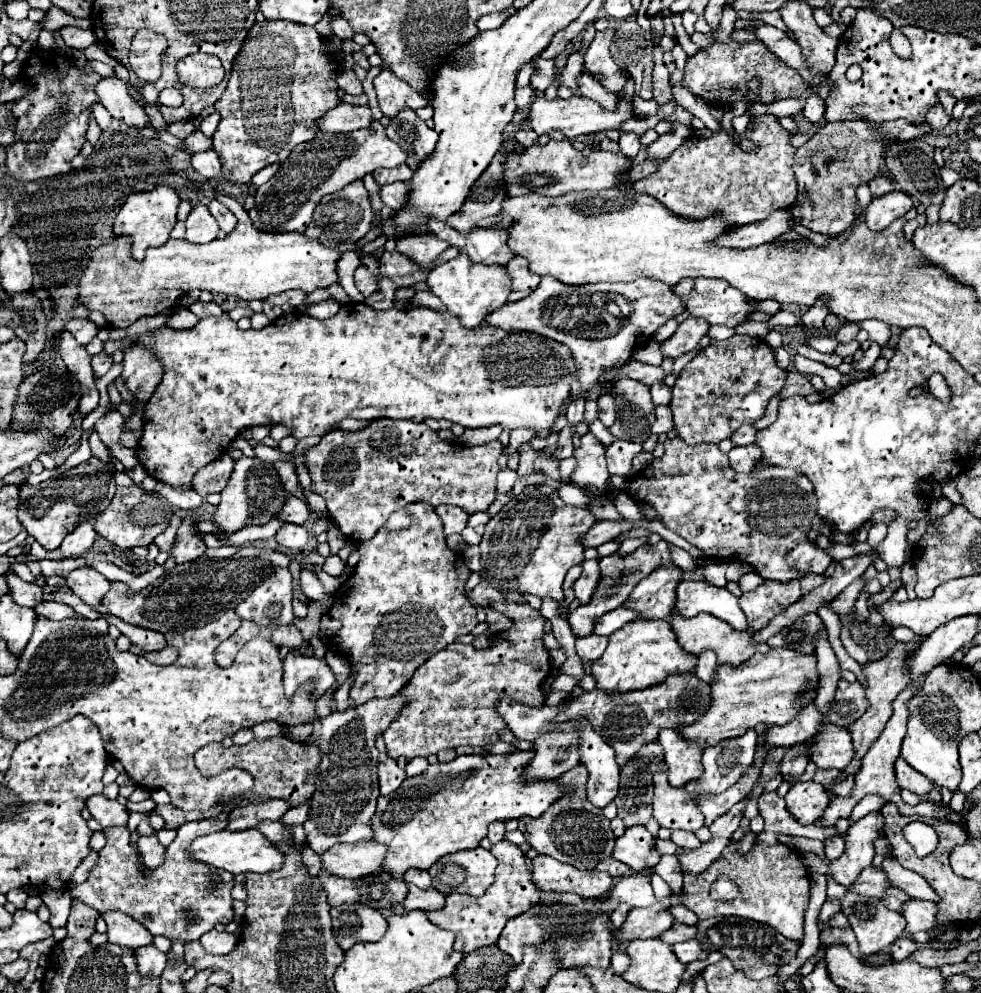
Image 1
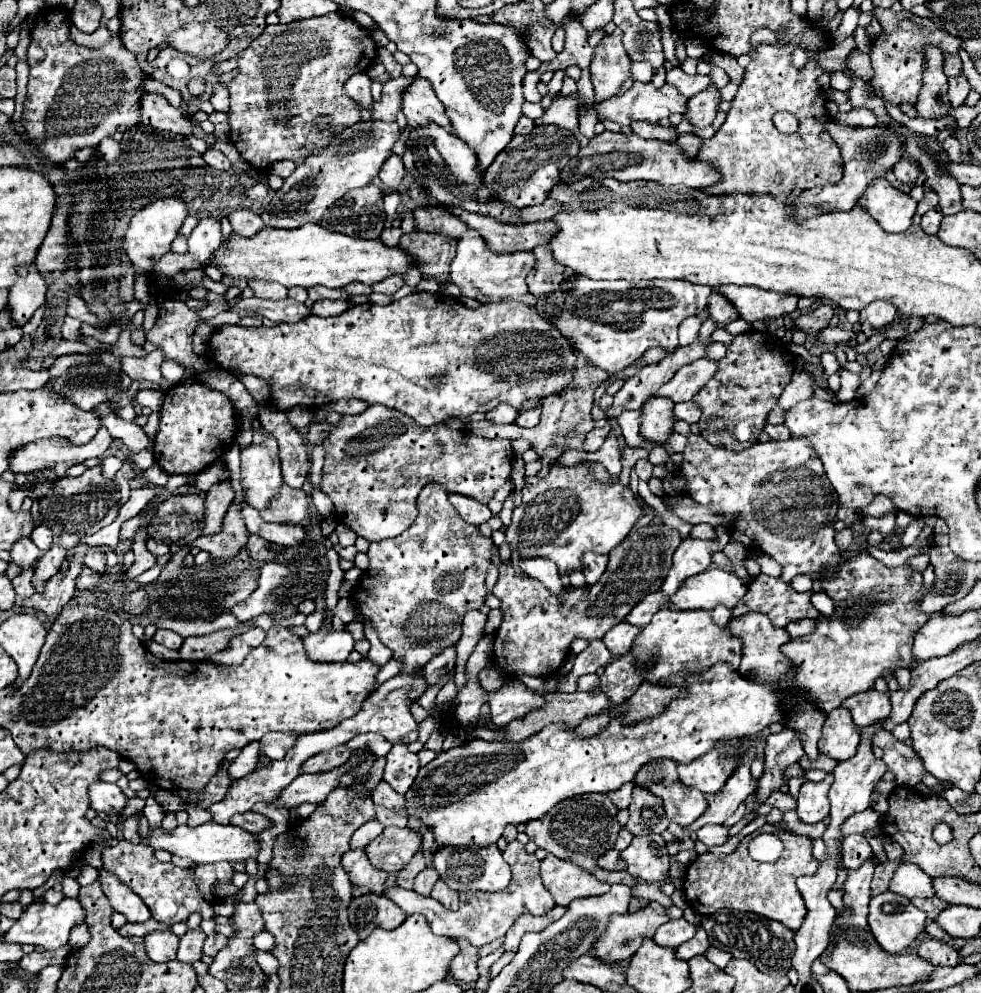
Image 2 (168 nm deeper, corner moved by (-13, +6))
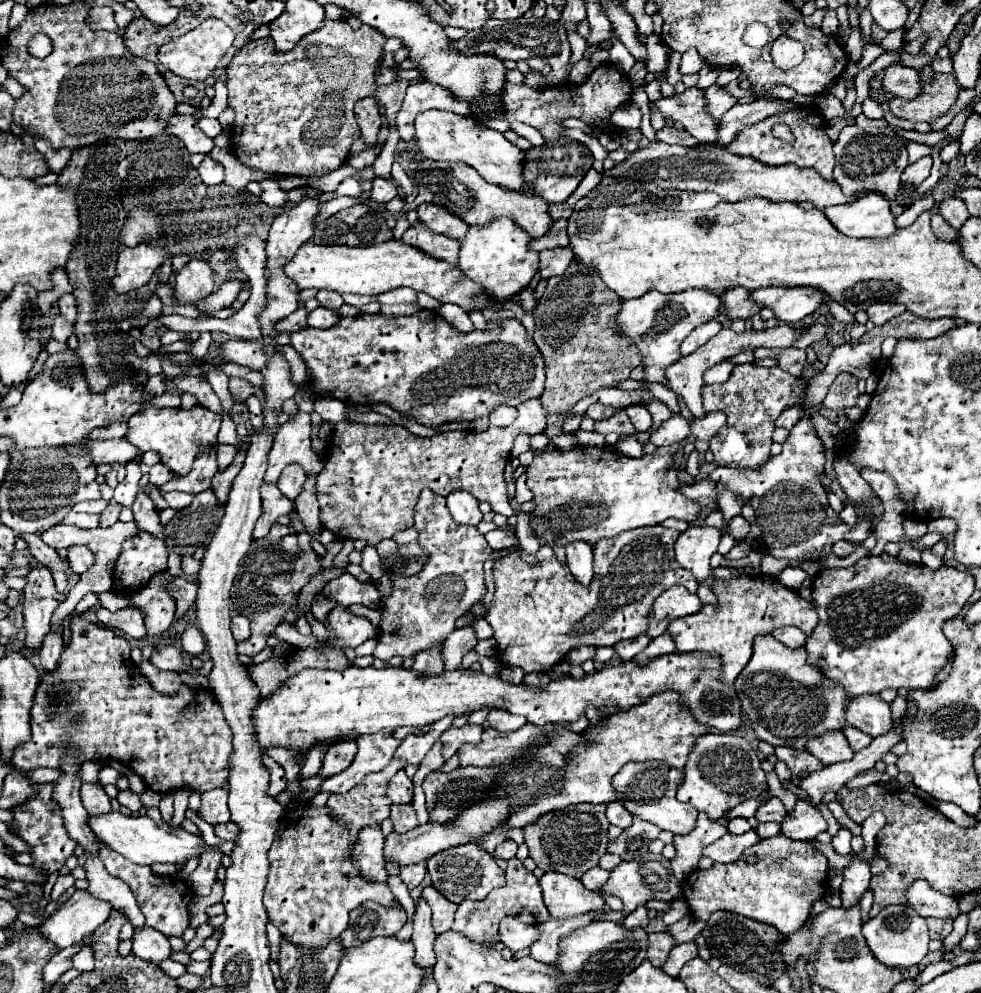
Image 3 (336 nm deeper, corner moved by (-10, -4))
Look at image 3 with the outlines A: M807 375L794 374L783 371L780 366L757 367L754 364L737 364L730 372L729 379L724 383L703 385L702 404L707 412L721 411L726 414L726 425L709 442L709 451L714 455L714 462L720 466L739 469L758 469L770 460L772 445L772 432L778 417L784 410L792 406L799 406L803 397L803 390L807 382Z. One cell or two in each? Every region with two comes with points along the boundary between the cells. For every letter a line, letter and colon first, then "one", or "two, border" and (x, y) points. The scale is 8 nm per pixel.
A: one

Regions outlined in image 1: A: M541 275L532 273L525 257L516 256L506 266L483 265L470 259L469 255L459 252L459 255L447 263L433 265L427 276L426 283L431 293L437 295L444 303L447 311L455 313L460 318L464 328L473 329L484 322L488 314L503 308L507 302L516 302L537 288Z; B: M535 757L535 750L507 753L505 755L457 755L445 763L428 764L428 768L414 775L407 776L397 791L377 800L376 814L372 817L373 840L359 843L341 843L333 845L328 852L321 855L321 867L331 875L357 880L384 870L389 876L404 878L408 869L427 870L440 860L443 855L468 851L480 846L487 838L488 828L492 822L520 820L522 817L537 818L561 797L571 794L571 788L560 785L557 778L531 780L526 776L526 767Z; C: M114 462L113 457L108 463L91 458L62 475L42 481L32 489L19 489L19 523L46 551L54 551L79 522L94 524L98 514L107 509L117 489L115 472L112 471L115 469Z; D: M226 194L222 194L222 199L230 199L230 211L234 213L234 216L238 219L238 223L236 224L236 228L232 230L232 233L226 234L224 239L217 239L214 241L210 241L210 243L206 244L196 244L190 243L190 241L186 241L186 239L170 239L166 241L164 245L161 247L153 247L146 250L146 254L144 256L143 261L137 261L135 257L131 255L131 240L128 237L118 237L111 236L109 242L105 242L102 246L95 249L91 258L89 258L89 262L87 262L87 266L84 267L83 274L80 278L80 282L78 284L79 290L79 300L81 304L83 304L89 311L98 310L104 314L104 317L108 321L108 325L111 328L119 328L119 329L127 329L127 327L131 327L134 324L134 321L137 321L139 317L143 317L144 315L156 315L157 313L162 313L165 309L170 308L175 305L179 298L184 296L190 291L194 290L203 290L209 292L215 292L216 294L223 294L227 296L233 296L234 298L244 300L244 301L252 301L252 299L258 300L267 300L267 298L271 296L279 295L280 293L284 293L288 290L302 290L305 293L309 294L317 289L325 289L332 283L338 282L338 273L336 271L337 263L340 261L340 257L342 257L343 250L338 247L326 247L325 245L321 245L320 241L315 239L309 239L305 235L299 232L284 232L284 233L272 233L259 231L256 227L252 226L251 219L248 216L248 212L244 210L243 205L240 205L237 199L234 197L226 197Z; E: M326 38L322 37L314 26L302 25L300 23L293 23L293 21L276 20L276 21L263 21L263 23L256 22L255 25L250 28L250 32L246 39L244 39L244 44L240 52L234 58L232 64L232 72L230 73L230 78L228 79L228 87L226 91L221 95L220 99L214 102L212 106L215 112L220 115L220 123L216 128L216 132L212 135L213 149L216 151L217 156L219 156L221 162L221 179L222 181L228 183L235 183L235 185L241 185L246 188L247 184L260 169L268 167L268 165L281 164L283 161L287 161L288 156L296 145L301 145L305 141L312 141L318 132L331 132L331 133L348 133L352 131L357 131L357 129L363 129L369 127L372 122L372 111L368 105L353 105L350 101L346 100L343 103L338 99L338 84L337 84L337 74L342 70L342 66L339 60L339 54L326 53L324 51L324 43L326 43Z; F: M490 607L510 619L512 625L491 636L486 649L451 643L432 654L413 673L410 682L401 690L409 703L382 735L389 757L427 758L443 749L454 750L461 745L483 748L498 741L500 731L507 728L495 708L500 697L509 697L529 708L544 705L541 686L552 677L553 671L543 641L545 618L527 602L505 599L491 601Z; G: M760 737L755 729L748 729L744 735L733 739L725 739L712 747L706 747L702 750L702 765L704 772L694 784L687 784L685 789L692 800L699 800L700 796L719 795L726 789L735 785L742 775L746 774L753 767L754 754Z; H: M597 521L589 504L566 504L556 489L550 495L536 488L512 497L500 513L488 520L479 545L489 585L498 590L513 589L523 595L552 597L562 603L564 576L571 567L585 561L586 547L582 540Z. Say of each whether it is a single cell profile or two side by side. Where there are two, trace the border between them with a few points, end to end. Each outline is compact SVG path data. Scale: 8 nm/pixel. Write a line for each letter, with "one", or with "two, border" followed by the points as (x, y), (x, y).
A: two, border (505, 266), (511, 283), (507, 296), (508, 301)
B: two, border (373, 840), (386, 846), (386, 855), (382, 865), (383, 869)
C: one
D: one
E: two, border (340, 101), (318, 120), (318, 128), (321, 131)
F: one
G: one
H: one

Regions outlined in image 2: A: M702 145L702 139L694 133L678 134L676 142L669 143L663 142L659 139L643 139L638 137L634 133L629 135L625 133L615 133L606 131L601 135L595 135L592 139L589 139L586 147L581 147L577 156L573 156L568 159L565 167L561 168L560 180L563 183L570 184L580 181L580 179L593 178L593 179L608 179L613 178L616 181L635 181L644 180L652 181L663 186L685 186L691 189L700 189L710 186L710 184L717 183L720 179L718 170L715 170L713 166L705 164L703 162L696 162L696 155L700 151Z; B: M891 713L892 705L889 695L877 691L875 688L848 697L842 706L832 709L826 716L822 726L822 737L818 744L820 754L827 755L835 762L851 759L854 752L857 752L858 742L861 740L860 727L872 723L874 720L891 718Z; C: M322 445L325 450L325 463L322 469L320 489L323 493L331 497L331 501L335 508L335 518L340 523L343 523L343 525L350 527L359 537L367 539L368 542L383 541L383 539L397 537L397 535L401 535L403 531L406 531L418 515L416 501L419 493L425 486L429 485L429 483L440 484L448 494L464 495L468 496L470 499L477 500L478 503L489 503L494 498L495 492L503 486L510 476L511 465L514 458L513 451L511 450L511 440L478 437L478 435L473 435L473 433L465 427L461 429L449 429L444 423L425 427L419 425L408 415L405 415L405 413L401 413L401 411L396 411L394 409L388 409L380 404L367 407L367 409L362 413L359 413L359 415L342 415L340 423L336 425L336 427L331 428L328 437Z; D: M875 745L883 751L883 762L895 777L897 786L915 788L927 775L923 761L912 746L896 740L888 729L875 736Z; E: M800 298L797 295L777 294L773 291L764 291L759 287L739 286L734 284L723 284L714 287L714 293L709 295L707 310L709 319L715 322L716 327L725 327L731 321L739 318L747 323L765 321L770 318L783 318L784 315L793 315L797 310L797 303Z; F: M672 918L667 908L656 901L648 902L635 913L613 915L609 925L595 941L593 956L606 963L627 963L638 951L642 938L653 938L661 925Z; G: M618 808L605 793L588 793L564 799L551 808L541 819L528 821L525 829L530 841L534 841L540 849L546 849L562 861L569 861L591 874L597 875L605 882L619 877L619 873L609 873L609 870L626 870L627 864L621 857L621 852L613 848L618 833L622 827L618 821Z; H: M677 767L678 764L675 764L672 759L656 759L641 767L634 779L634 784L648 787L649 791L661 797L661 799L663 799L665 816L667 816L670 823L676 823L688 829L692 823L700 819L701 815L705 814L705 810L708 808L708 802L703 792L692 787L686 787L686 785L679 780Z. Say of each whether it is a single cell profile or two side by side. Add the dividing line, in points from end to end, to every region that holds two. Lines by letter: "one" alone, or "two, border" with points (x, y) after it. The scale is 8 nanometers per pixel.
A: two, border (673, 144), (685, 155), (695, 158)
B: two, border (842, 706), (850, 712), (852, 721), (859, 728)
C: one
D: one
E: two, border (714, 292), (726, 298), (740, 317)
F: one
G: two, border (613, 848), (607, 850), (596, 861), (599, 866), (608, 870)
H: one

